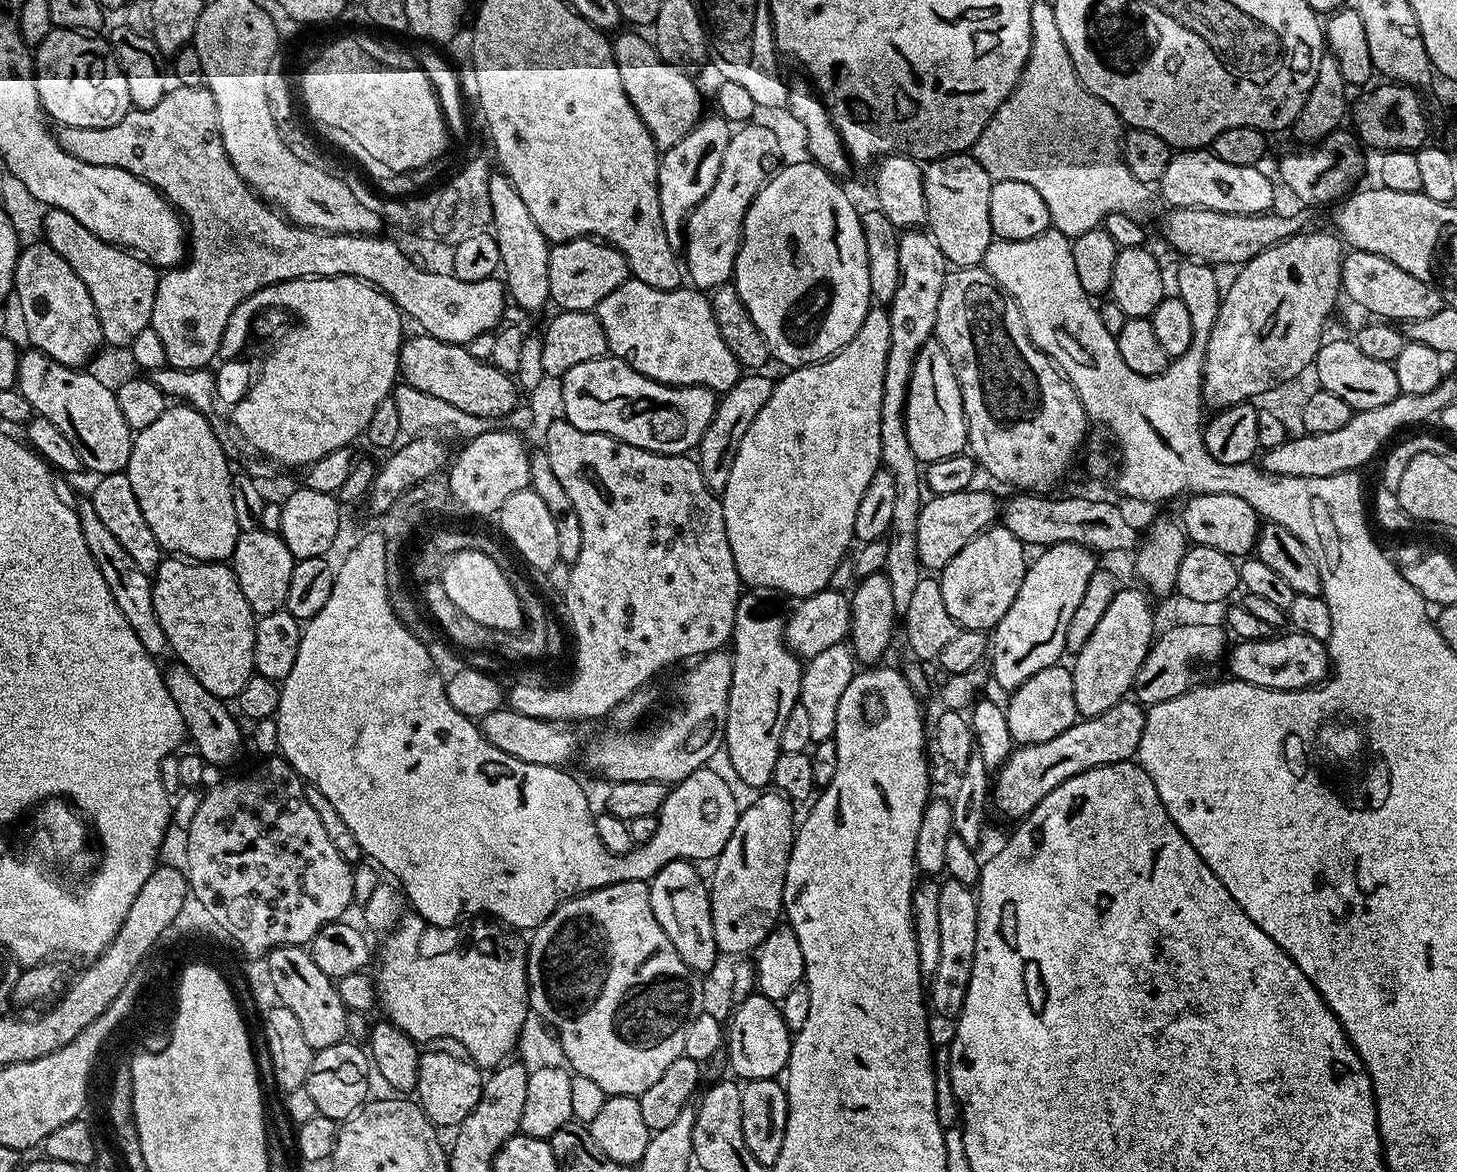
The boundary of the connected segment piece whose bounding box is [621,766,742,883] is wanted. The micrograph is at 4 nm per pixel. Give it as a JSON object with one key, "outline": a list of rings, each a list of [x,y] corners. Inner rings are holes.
{"outline":[[[705,766],[694,770],[694,774],[669,791],[658,815],[660,821],[654,838],[621,855],[623,860],[628,860],[628,876],[631,880],[647,883],[658,874],[658,870],[662,870],[662,866],[675,860],[715,861],[727,844],[733,843],[736,823],[742,820],[742,808],[736,805],[731,786],[712,766]]]}

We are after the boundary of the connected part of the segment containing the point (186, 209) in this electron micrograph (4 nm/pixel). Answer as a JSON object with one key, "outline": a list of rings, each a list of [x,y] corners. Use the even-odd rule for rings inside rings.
{"outline":[[[183,86],[169,87],[168,93],[158,102],[158,106],[149,108],[138,108],[126,114],[122,122],[114,126],[105,128],[83,128],[82,126],[60,126],[55,129],[56,141],[58,146],[66,154],[74,154],[78,162],[90,162],[90,166],[114,166],[118,170],[126,170],[134,174],[140,180],[145,180],[152,188],[157,188],[160,193],[168,199],[168,203],[176,209],[186,225],[186,259],[179,266],[169,268],[160,276],[160,281],[154,294],[154,310],[152,311],[152,323],[150,327],[162,338],[162,346],[166,346],[166,358],[168,364],[174,368],[203,368],[211,365],[212,359],[217,359],[220,350],[220,339],[226,330],[226,322],[230,322],[230,314],[246,298],[250,298],[258,290],[262,290],[271,284],[281,284],[284,280],[314,280],[318,276],[353,276],[359,280],[365,280],[368,284],[385,292],[388,297],[400,307],[401,313],[409,321],[412,320],[417,324],[421,333],[438,338],[444,344],[469,344],[472,339],[477,338],[480,334],[486,334],[493,331],[501,323],[500,319],[504,316],[504,300],[506,304],[506,288],[499,279],[483,280],[482,282],[462,282],[457,276],[444,272],[427,272],[424,268],[419,268],[398,245],[392,240],[383,240],[383,235],[373,234],[370,236],[351,236],[345,232],[318,232],[314,228],[301,228],[298,224],[293,224],[287,216],[281,214],[273,205],[263,201],[252,188],[234,170],[226,150],[222,146],[220,137],[220,127],[218,126],[218,106],[214,102],[214,94],[206,86],[198,88],[185,88]]]}

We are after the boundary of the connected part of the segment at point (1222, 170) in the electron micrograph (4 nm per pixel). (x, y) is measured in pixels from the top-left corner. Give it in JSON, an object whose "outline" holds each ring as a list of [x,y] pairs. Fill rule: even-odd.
{"outline":[[[1180,150],[1170,158],[1170,166],[1166,166],[1166,174],[1162,174],[1158,185],[1158,196],[1165,200],[1168,208],[1205,208],[1218,210],[1226,214],[1258,214],[1267,212],[1273,207],[1272,199],[1276,192],[1268,181],[1268,176],[1256,166],[1234,166],[1230,162],[1222,162],[1210,150]]]}

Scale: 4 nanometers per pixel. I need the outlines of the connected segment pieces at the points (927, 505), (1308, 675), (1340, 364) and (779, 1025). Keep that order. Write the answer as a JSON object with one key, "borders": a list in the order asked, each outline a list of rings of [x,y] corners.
{"borders":[[[[969,490],[925,499],[920,507],[917,526],[918,558],[925,569],[944,568],[979,532],[993,527],[998,520],[998,500],[988,492]]],[[[1295,630],[1273,634],[1267,640],[1240,640],[1233,643],[1226,656],[1227,664],[1232,671],[1229,673],[1235,679],[1274,690],[1314,688],[1324,683],[1330,675],[1330,661],[1325,641],[1310,638],[1310,634],[1302,634]]],[[[1325,339],[1321,343],[1314,361],[1314,373],[1321,389],[1329,397],[1339,403],[1350,406],[1357,412],[1374,410],[1374,406],[1386,406],[1386,402],[1394,402],[1394,398],[1401,395],[1398,386],[1398,374],[1392,364],[1377,362],[1358,350],[1355,339],[1331,340]]],[[[753,994],[735,1006],[736,1013],[733,1014],[732,1021],[727,1021],[726,1024],[726,1053],[728,1052],[728,1064],[732,1067],[731,1075],[744,1082],[777,1079],[787,1069],[793,1037],[782,1018],[779,1003]]]]}

